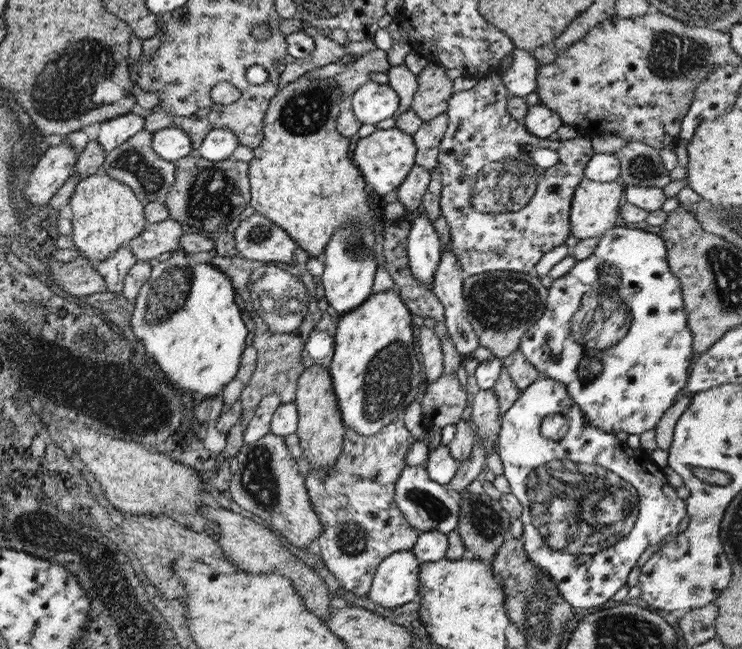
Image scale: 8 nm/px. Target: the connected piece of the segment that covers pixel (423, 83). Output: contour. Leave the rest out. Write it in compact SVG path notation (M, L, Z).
M427 63L420 74L416 75L418 87L413 93L410 109L422 122L447 110L452 80L445 75L445 71L443 66Z

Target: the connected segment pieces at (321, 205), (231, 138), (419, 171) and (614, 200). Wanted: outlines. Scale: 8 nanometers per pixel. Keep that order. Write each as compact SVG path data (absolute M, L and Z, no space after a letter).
M300 75L292 82L289 82L286 86L278 90L271 98L265 110L263 123L263 139L252 150L253 157L248 162L248 189L250 192L250 199L248 200L248 206L251 206L255 212L268 218L271 222L278 224L296 244L297 248L303 249L309 257L321 257L323 249L327 244L331 235L338 229L343 227L351 227L356 230L354 236L349 236L348 251L356 251L357 249L369 249L373 253L373 239L378 237L378 229L375 228L373 211L369 208L367 203L367 197L372 193L367 188L364 180L362 179L359 169L355 166L355 163L349 158L347 150L349 150L349 140L345 136L341 136L339 132L335 132L335 124L337 115L340 113L339 104L343 102L343 92L339 89L336 83L332 81L331 77L310 79L305 75Z
M215 128L211 130L196 148L195 154L205 160L217 162L227 159L227 156L238 145L237 138L227 128Z
M413 165L397 189L397 201L403 204L408 216L419 210L422 196L426 193L430 171L419 165Z
M582 177L571 197L568 216L571 236L580 241L599 237L606 230L615 227L619 223L618 209L623 199L624 189L625 187L618 180L602 183Z

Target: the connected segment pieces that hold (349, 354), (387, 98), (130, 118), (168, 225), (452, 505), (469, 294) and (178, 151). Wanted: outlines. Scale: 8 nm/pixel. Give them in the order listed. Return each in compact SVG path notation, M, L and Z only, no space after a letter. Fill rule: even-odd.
M395 287L387 289L383 292L370 294L359 306L352 308L350 311L344 312L338 317L334 332L334 351L332 352L332 359L327 366L329 376L332 380L332 387L336 396L337 406L342 418L342 423L345 429L351 428L352 431L358 432L360 435L369 437L374 432L377 432L382 426L389 424L392 420L401 418L406 406L413 401L417 387L421 384L423 379L423 372L419 368L419 362L415 357L415 350L413 350L413 334L411 333L411 314L410 310L403 304L403 301L399 298L398 292Z
M366 81L351 95L351 109L354 117L363 125L373 125L397 114L399 99L397 93L386 84Z
M135 112L124 113L123 116L114 116L106 121L99 122L99 132L95 139L102 146L104 152L109 152L118 144L127 140L143 129L144 118Z
M169 218L156 223L146 223L132 240L125 244L137 261L162 259L178 248L179 237L184 234L180 222Z
M424 465L403 467L397 481L395 481L395 493L393 493L395 506L403 514L403 518L420 533L438 530L443 534L451 532L458 523L458 501L448 492L445 485L436 484L427 476Z
M507 270L464 276L462 295L466 319L477 337L478 346L487 348L500 360L518 350L520 338L540 319L547 300L547 290L534 273Z
M171 126L151 134L152 149L163 160L171 162L192 154L192 144L190 142L192 141L189 140L189 136L183 134L183 130Z

